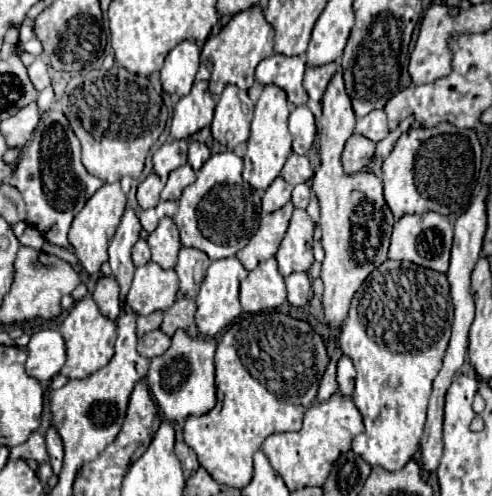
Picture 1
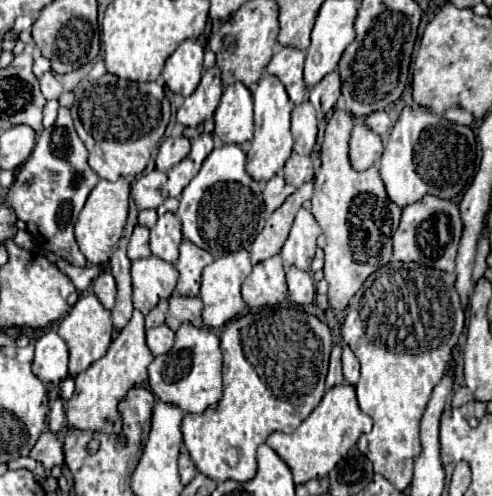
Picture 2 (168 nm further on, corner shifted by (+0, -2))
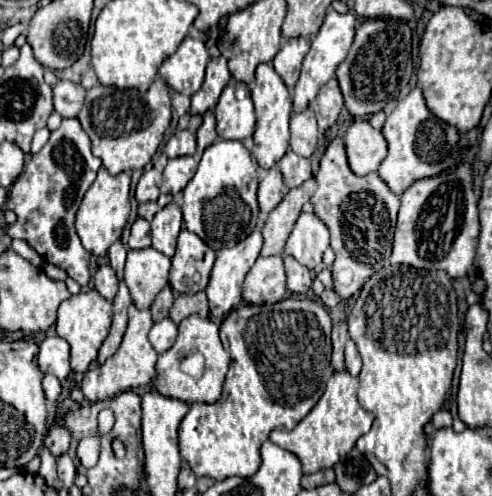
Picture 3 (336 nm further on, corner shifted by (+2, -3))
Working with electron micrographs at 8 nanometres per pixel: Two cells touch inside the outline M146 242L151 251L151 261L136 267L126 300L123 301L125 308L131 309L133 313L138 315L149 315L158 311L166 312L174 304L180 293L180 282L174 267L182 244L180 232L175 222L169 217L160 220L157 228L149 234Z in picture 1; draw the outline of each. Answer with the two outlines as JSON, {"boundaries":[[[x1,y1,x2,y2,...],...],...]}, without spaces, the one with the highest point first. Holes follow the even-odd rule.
{"boundaries":[[[171,218,160,220,146,242,151,251,152,262,159,264,163,270,174,269,182,244,178,227]],[[149,261,136,267,123,304,138,315,166,312,179,297,179,293,180,282,175,270,163,270,159,264]]]}

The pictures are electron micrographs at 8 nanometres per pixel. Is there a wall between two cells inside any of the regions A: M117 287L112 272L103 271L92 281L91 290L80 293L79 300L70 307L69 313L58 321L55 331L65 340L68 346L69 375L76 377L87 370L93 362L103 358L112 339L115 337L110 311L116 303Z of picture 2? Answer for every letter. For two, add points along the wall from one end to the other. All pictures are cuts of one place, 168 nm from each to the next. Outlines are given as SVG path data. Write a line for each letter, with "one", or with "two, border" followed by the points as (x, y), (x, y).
A: two, border (91, 289), (94, 295), (110, 310)

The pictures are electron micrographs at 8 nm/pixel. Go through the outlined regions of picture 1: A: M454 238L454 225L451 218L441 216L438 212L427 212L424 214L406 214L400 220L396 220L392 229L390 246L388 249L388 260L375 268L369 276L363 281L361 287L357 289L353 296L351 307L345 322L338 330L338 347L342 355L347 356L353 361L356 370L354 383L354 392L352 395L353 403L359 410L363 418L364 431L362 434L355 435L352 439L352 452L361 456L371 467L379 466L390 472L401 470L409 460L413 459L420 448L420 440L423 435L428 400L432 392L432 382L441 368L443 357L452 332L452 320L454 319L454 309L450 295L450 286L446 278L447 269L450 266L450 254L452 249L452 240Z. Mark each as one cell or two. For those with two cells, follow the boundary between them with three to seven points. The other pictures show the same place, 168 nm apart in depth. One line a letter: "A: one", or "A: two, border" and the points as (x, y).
A: two, border (389, 259), (411, 261), (422, 267), (428, 267), (445, 274)

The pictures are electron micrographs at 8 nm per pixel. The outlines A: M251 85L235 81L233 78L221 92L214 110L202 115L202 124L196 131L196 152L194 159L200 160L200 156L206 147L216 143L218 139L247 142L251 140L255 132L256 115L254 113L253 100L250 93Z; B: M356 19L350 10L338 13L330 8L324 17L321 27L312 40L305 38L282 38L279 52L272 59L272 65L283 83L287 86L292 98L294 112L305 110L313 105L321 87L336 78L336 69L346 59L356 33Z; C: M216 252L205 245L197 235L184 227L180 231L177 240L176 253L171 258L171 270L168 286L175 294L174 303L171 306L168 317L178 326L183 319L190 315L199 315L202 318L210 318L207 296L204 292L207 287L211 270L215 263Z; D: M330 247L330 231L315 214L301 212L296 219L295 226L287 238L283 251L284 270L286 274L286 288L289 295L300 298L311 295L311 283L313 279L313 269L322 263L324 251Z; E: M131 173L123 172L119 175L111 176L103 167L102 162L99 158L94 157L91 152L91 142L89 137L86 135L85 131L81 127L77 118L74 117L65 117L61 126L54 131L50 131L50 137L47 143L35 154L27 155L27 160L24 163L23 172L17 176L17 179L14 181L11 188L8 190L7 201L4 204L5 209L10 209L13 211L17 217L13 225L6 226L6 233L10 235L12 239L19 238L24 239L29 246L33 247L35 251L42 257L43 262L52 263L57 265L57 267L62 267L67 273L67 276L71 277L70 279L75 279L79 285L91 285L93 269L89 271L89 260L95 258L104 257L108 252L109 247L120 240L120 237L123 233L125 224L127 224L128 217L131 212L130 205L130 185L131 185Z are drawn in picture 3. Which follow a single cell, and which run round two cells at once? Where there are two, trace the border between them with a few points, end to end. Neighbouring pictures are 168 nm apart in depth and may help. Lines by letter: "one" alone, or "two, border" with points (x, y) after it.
A: two, border (213, 111), (215, 132), (219, 138)
B: two, border (310, 40), (300, 69), (291, 97)
C: two, border (203, 291), (199, 290), (192, 294), (178, 293), (175, 295)
D: two, border (283, 255), (289, 254), (311, 271)
E: two, border (101, 165), (94, 181), (80, 200), (74, 220), (75, 232), (80, 243), (93, 257)

